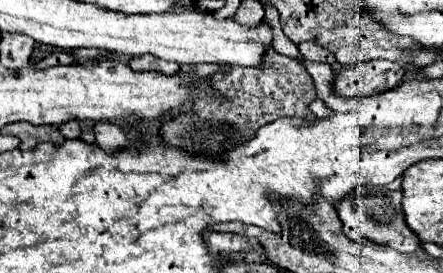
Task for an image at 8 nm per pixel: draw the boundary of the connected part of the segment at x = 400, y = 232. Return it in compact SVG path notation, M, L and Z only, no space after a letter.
M388 187L356 189L354 193L350 193L350 197L342 201L342 205L336 205L336 211L344 223L344 233L352 241L358 241L360 235L374 243L388 245L398 253L416 253L422 249L422 241L406 225L404 211L402 211L402 191L392 191Z

